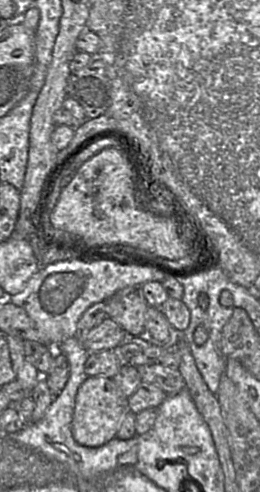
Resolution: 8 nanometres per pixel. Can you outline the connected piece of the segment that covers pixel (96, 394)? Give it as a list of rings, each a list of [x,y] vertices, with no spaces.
[[[88,377],[78,389],[72,420],[74,440],[85,447],[100,447],[116,438],[116,433],[127,408],[127,397],[113,378]]]

